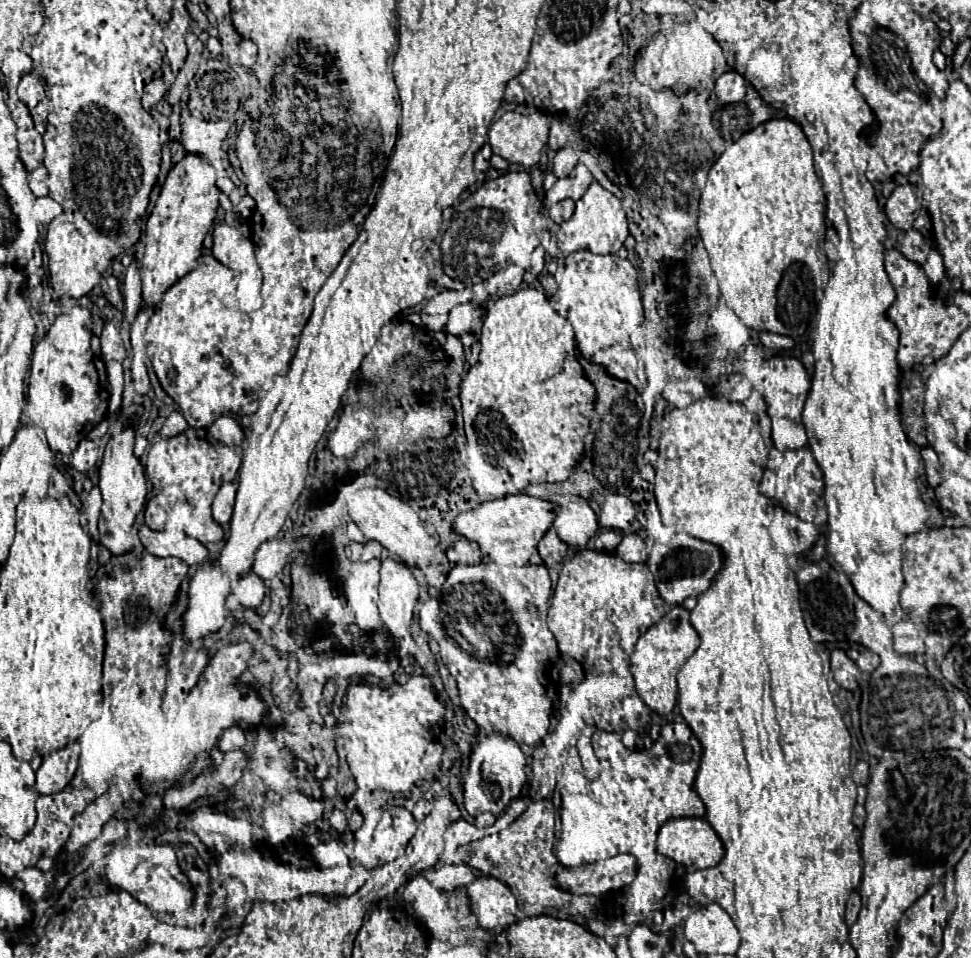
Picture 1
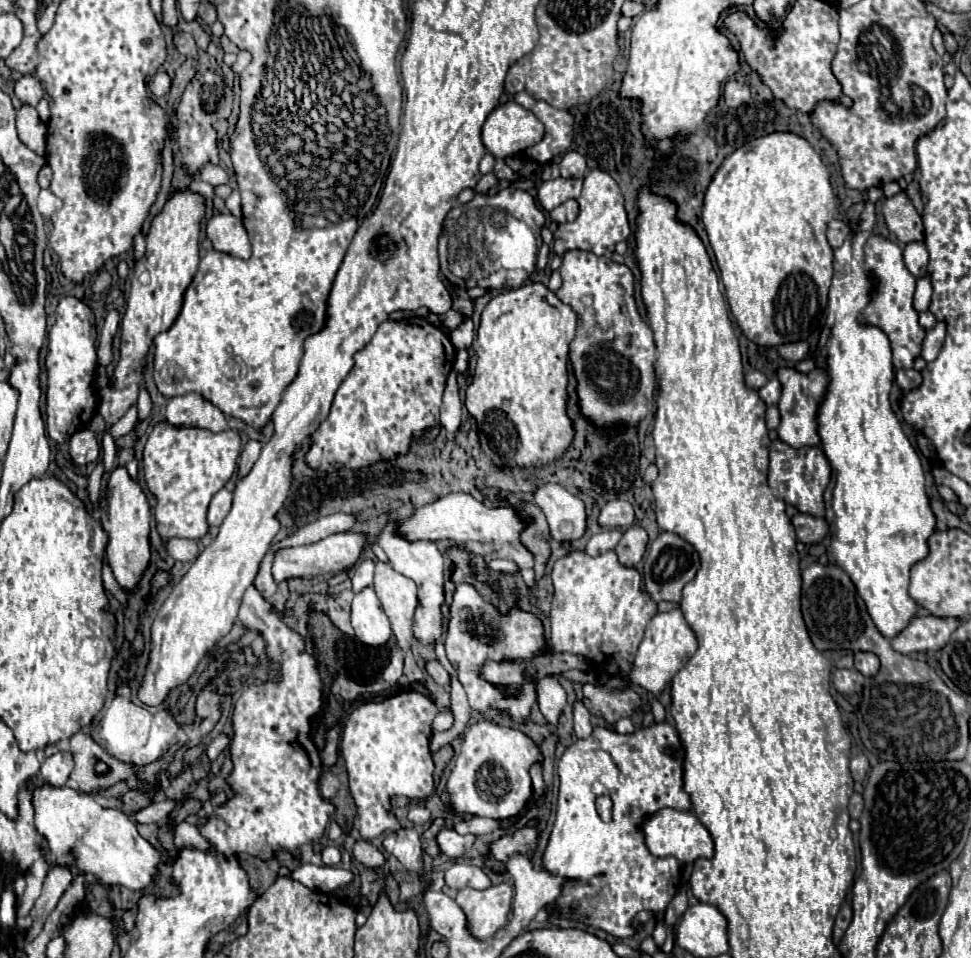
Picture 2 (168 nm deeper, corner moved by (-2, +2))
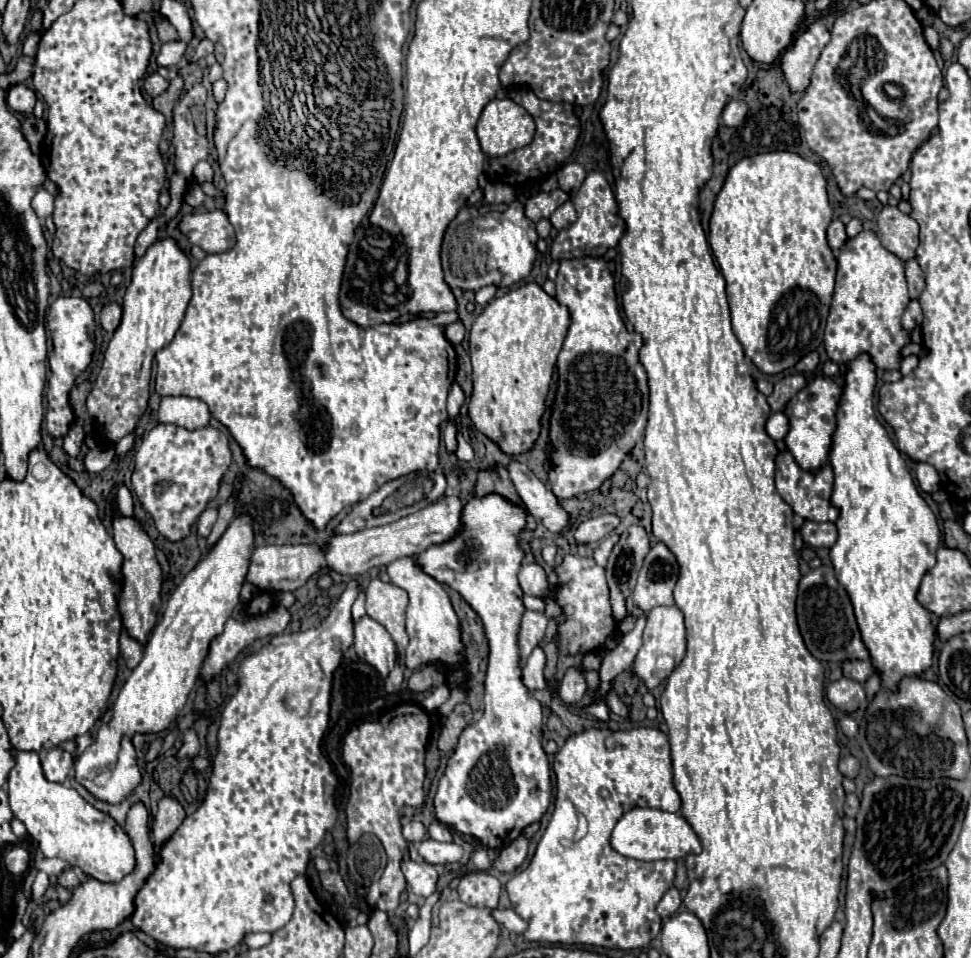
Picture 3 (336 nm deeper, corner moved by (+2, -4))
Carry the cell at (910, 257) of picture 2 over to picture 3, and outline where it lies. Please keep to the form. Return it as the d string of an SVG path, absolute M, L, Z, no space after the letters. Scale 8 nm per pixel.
M914 258L906 262L906 278L908 278L908 288L910 288L910 298L916 300L924 290L924 272Z

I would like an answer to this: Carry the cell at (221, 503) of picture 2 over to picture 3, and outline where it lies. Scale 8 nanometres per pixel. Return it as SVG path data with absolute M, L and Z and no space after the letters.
M216 508L204 510L204 512L200 514L200 518L198 518L198 536L206 538L206 536L210 534L210 530L212 530L216 518L218 518L218 510L216 510Z

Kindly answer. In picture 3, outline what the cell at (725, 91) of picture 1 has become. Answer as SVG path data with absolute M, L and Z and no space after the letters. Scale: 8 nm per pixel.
M730 100L722 112L722 122L728 128L738 128L744 122L746 112L748 112L748 106L742 100Z

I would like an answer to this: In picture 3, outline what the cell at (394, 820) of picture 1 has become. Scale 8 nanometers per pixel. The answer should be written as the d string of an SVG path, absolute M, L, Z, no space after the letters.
M408 858L408 860L402 860L402 872L404 872L406 882L414 894L428 898L430 894L436 892L438 872L432 864L426 864L426 862L416 864Z

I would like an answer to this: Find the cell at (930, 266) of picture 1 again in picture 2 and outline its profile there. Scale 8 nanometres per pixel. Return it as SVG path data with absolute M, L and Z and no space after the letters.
M930 274L918 278L916 282L916 294L914 294L914 308L918 312L928 310L930 306L930 298L932 298L932 282L930 282Z

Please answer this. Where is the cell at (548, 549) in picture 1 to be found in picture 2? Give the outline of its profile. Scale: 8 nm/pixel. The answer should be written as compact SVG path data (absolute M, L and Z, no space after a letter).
M522 504L520 510L524 518L532 520L530 526L522 532L522 542L534 554L534 572L536 572L536 580L540 580L544 574L546 562L550 560L550 554L552 554L550 528L546 522L546 516L534 504Z

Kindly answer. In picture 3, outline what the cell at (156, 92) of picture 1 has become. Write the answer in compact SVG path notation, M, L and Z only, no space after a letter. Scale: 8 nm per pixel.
M152 72L146 80L144 80L144 90L154 98L158 94L162 94L168 88L168 80L164 80L158 72Z

